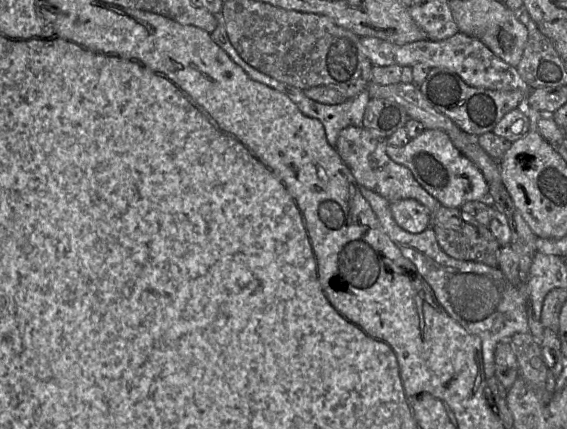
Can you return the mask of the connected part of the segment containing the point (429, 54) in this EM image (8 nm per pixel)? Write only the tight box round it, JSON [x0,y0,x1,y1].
[361,32,531,102]

